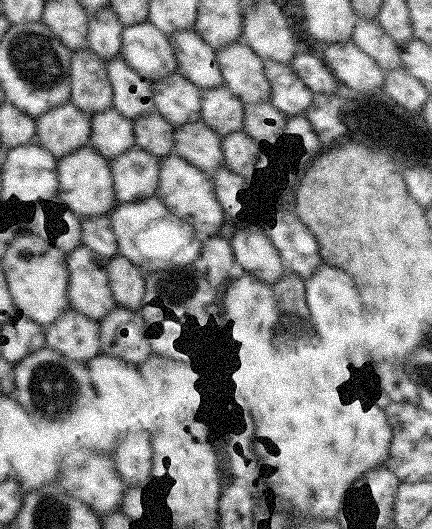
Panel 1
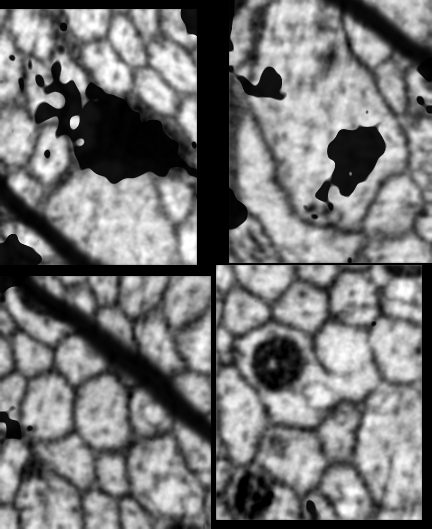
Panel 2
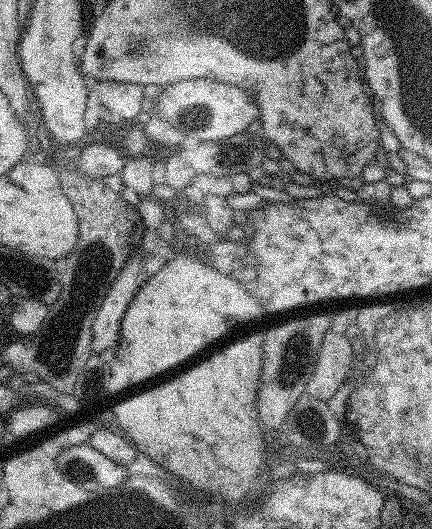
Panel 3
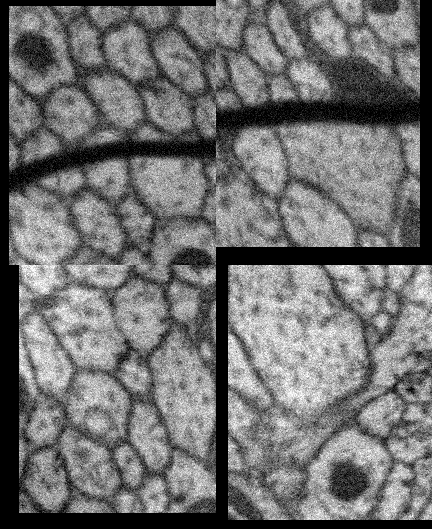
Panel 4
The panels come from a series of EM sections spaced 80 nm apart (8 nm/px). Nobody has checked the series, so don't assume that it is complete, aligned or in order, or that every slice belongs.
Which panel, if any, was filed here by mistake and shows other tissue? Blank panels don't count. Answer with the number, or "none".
3

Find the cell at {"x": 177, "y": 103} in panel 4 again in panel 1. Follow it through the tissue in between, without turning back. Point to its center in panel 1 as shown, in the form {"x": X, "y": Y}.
{"x": 154, "y": 136}

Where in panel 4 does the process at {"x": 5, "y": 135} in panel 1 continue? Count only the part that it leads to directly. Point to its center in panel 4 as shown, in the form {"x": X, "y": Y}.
{"x": 20, "y": 116}

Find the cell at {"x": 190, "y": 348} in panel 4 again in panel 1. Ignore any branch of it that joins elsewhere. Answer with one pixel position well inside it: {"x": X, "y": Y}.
{"x": 185, "y": 478}

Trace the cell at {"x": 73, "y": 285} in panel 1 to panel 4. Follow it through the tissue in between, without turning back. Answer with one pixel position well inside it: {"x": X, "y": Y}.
{"x": 94, "y": 217}

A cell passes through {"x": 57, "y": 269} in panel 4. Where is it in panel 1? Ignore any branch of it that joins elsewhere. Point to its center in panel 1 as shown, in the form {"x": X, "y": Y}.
{"x": 20, "y": 337}

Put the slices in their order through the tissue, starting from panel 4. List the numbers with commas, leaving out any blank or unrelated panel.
4, 2, 1

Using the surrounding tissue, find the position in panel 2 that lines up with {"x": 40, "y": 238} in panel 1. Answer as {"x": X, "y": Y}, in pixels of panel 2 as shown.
{"x": 57, "y": 485}

